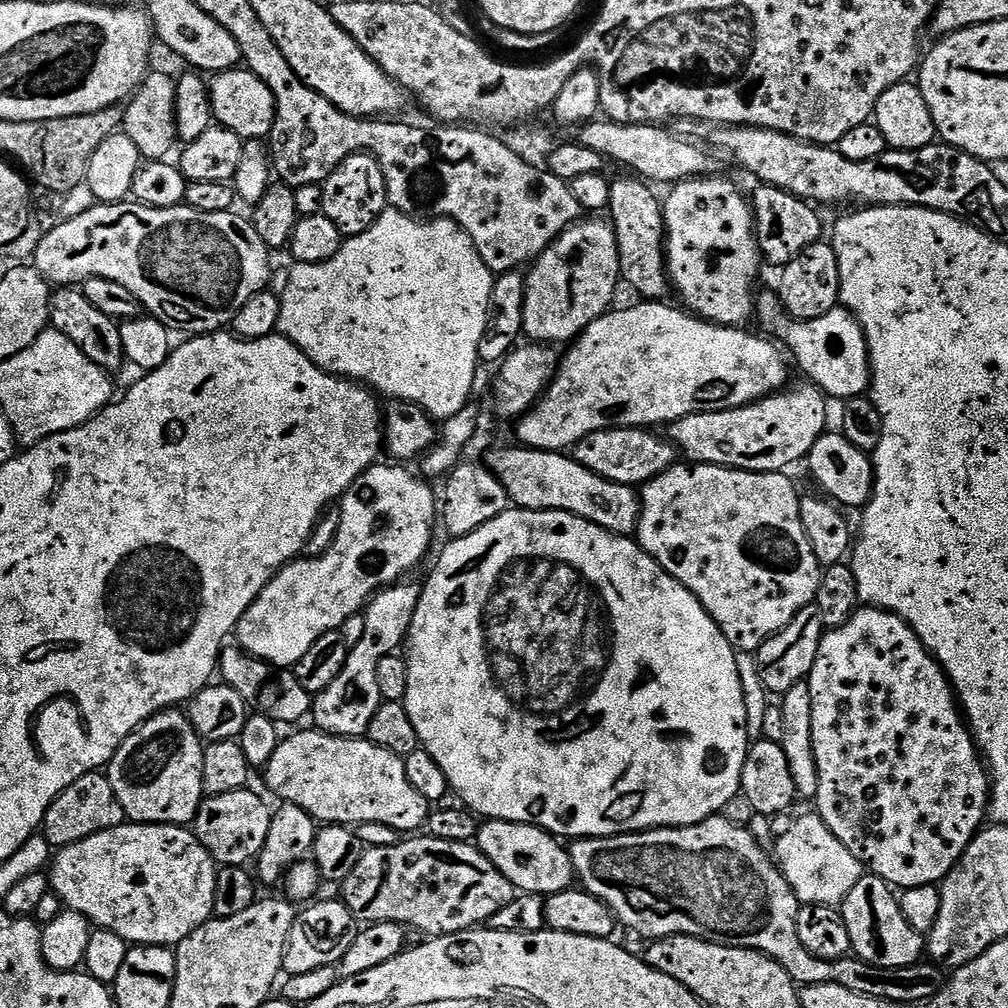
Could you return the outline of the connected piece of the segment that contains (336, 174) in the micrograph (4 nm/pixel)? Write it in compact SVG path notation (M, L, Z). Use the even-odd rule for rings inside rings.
M355 152L346 158L325 179L322 185L322 214L338 226L341 237L357 236L389 207L388 183L384 168L370 152Z

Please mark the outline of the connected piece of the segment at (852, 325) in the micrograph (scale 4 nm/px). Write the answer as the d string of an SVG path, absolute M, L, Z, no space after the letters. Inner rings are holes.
M837 306L813 320L788 323L792 324L785 326L784 340L801 370L808 375L805 377L825 397L837 396L840 402L847 402L863 397L869 391L872 359L868 357L868 339L864 336L864 327L847 308Z

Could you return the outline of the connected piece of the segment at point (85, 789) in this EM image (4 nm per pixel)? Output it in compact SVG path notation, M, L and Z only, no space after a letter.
M103 771L87 772L78 782L74 782L46 810L42 825L45 842L53 849L59 850L77 844L79 840L90 838L102 830L110 830L125 823L122 802L118 802L118 794L114 794L114 786L110 786L107 775Z

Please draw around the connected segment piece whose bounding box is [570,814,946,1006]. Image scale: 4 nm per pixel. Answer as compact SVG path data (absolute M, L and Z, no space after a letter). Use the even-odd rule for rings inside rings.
M717 814L689 828L652 828L648 832L627 832L624 836L576 838L570 844L572 865L576 867L583 891L602 901L623 927L625 924L630 931L645 936L645 941L661 940L667 936L693 936L715 944L753 948L755 952L763 952L777 960L798 986L837 984L863 996L892 1000L897 1006L919 1005L944 989L945 969L931 962L911 964L909 968L879 968L855 958L823 960L810 954L798 938L801 902L790 882L786 882L780 873L769 849L767 852L756 841L755 834L747 832L740 824L731 824L726 817Z

